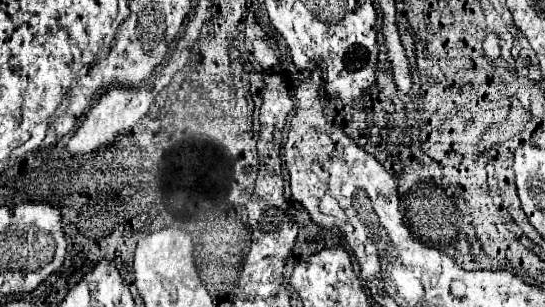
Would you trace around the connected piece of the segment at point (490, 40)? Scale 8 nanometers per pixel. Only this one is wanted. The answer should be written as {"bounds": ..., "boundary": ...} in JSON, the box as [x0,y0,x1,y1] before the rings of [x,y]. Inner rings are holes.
{"bounds":[483,33,500,60],"boundary":[[[490,33],[483,41],[483,54],[491,60],[496,60],[500,56],[500,45],[497,34]]]}

